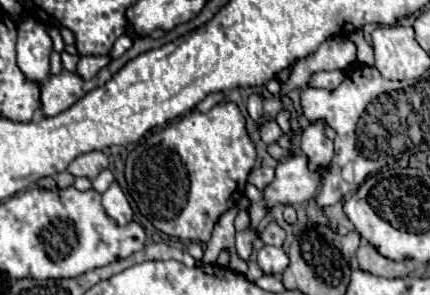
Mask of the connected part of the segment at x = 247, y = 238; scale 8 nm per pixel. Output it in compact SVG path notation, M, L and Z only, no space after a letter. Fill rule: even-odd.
M249 226L249 230L245 230L245 232L237 232L237 254L243 260L249 260L251 252L253 252L255 238L257 238L257 232L253 226Z

